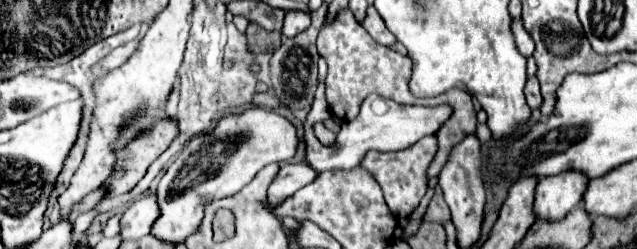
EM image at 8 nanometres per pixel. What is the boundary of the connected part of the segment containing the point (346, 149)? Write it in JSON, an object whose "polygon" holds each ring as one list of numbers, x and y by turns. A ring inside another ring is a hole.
{"polygon":[[318,83,314,101,304,125,304,143,306,143,306,161,316,171,350,171,360,167,364,155,368,151,400,151,416,141,420,141,426,135,434,135,440,125,450,117,452,109,448,105,438,107,420,107,420,105,400,105,392,99,380,97,380,95,368,95,360,107,360,113,352,121,344,121,336,141,332,145,324,145,316,139,313,125,315,122,323,122,331,117,331,111,325,97,325,83]]}

